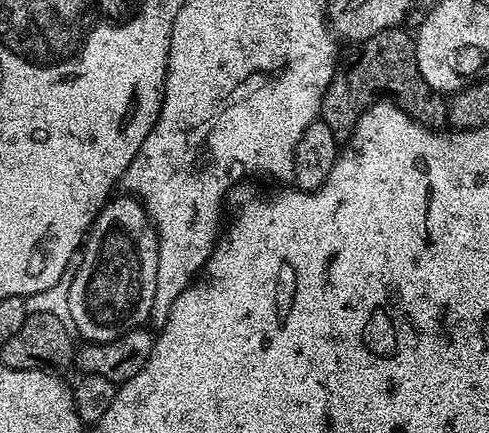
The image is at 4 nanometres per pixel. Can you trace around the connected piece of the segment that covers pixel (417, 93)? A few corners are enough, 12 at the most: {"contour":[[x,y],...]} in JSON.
{"contour":[[382,30],[358,43],[325,92],[319,118],[350,138],[374,102],[448,125],[425,84],[414,37]]}

